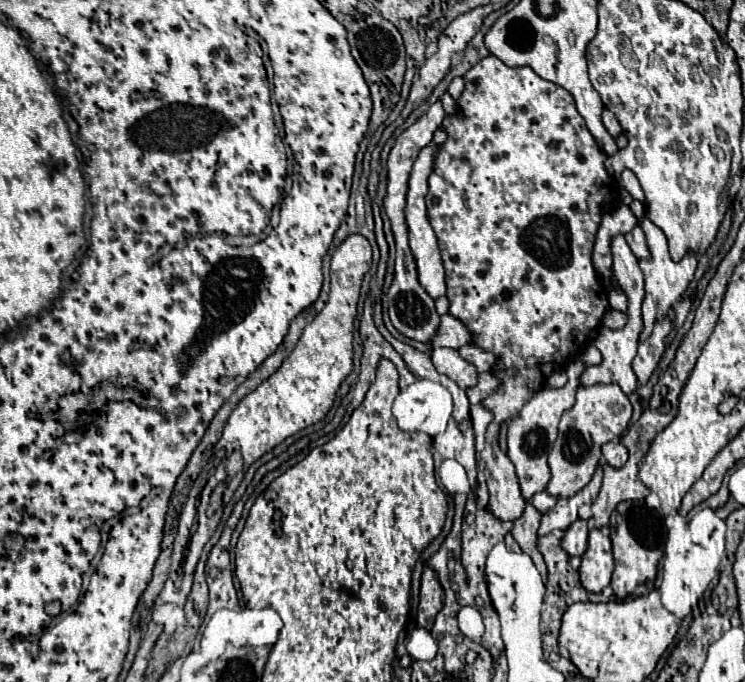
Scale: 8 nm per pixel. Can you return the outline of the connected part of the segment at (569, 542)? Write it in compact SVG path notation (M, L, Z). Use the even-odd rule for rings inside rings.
M576 520L572 522L562 538L562 548L568 556L582 556L588 546L588 522Z

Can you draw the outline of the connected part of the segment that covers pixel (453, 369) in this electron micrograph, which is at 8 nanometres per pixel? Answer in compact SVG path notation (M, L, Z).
M434 348L432 352L432 364L438 372L446 374L450 380L454 380L462 390L474 388L478 384L478 370L472 362L464 360L458 350L454 348Z

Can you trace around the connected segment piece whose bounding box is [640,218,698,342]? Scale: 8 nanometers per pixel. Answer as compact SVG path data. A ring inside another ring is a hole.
M642 218L640 220L640 226L644 228L646 232L646 240L648 240L648 248L650 248L650 260L640 260L640 268L644 272L644 300L642 300L642 320L644 320L644 330L640 334L640 342L644 342L652 330L654 330L654 324L664 320L668 316L668 310L678 302L678 298L686 292L692 276L694 276L694 270L696 270L696 256L694 254L688 254L682 258L682 262L672 262L670 254L668 254L668 244L666 244L666 236L662 234L662 230L658 226L654 226L648 218Z

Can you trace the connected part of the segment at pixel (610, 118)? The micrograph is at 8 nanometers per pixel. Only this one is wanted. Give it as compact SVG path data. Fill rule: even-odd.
M604 108L604 112L602 112L602 122L604 122L606 130L608 130L614 138L622 132L622 128L620 128L620 124L618 124L618 118L616 118L608 108Z

